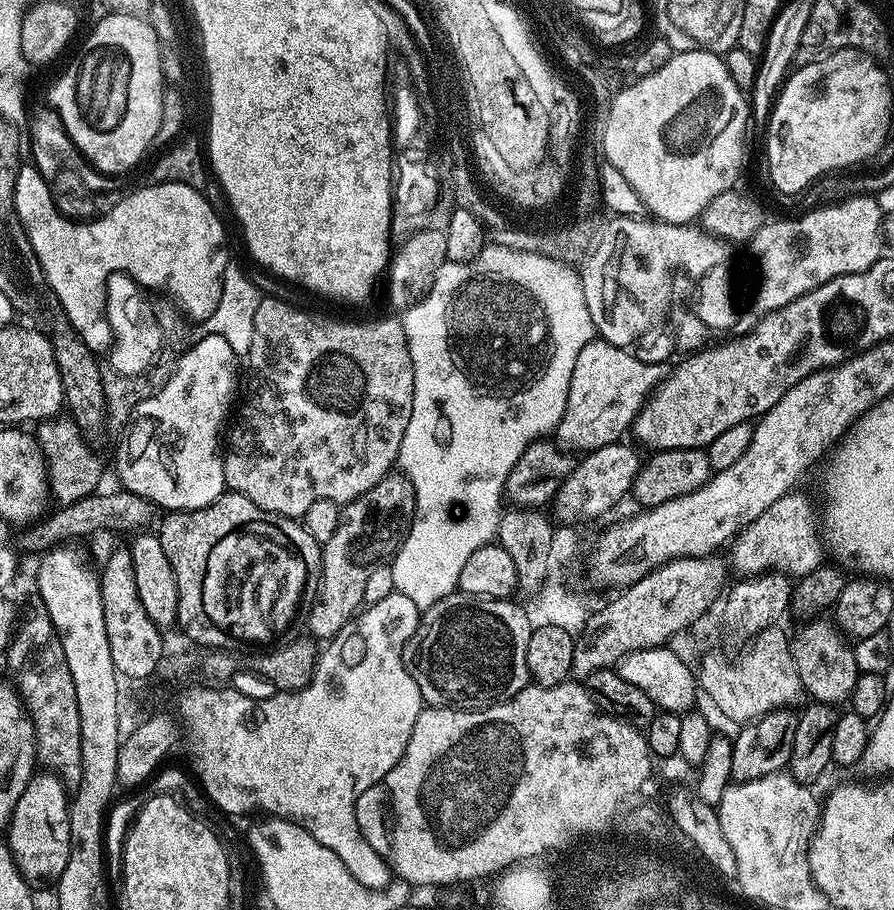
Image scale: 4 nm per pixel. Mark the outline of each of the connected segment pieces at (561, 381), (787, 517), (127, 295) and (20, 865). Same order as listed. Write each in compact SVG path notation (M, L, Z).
M489 243L478 254L478 258L469 260L468 263L447 262L438 270L437 277L434 278L434 284L427 296L421 302L410 306L402 312L402 323L404 325L404 333L408 339L408 349L410 350L410 358L414 366L414 406L410 414L410 422L406 426L406 434L402 434L402 446L398 457L398 464L403 475L407 476L408 481L414 486L416 491L416 514L412 518L411 525L400 545L395 549L394 555L391 557L390 563L392 573L394 574L394 586L396 591L406 594L406 598L410 598L410 602L414 602L417 608L423 610L434 606L434 602L438 602L442 598L446 598L451 592L457 591L460 587L460 575L462 574L462 566L466 566L466 558L470 558L470 554L474 554L474 550L478 550L482 545L489 543L497 535L500 527L500 517L502 515L502 507L500 508L500 500L502 504L502 493L504 491L504 479L510 474L510 470L514 470L514 462L518 462L518 458L522 458L522 450L526 450L526 446L530 446L534 441L547 437L549 434L555 433L558 422L562 418L562 414L566 410L566 398L570 394L570 378L574 374L574 362L578 362L578 354L582 350L582 346L586 346L591 342L588 336L591 335L591 324L589 323L587 308L584 308L584 299L580 293L580 284L577 284L576 277L568 269L561 268L552 261L542 260L535 257L534 254L526 254L522 250L510 250L506 246L498 246Z
M789 494L778 498L770 510L758 514L758 518L753 524L745 524L735 537L732 548L732 564L738 571L744 572L745 577L751 578L759 576L766 572L781 572L782 575L789 578L799 578L810 574L810 570L821 567L820 548L822 552L822 542L818 537L818 526L808 517L808 504L797 494Z
M112 272L104 283L104 314L112 331L112 347L106 359L118 374L145 375L164 344L164 332L158 326L158 318L154 318L152 300L144 295L145 289L127 272Z
M44 770L33 775L26 790L22 790L22 798L18 798L18 806L14 806L12 821L6 829L6 843L12 853L12 861L29 885L51 885L59 880L62 870L66 870L66 862L70 858L69 803L70 796L64 781Z

